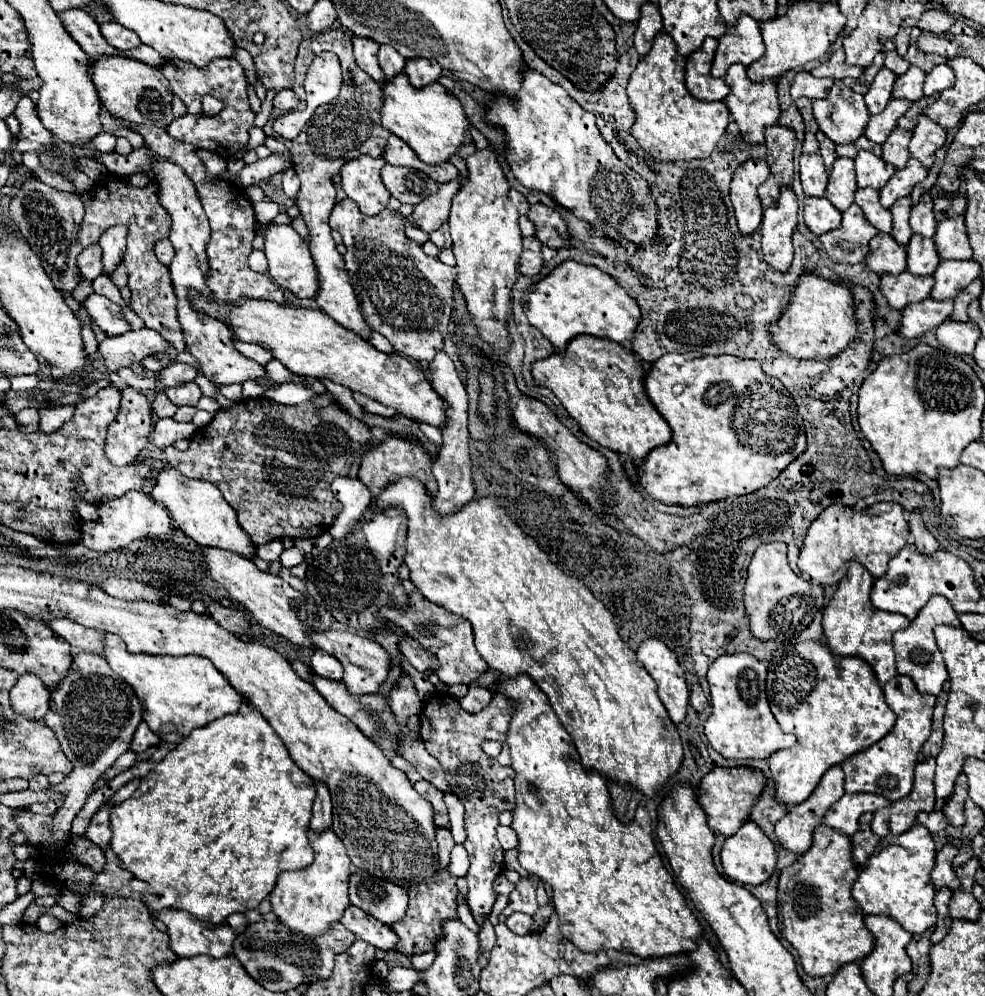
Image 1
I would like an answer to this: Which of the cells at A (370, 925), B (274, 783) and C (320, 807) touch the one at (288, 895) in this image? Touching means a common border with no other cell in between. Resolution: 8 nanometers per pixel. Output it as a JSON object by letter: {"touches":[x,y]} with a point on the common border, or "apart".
{"A":{"touches":[343,911]},"B":{"touches":[301,868]},"C":{"touches":[319,830]}}

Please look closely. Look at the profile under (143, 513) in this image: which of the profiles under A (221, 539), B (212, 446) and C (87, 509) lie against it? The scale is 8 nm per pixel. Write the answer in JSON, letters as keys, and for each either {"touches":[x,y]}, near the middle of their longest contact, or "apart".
{"A":{"touches":[164,506]},"B":"apart","C":{"touches":[96,519]}}

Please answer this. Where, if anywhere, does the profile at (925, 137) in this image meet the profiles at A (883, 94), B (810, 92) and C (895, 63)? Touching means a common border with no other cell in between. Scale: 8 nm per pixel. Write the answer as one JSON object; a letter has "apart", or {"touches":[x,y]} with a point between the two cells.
{"A":"apart","B":"apart","C":"apart"}

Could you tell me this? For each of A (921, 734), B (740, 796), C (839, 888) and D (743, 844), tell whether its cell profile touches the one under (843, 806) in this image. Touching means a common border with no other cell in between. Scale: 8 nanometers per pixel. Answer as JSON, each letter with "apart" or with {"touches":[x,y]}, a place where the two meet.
{"A":{"touches":[871,793]},"B":"apart","C":{"touches":[837,829]},"D":"apart"}

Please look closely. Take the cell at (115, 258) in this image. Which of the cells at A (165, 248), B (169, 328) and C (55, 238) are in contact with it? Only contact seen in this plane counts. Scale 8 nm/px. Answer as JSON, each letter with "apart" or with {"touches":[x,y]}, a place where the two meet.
{"A":"apart","B":{"touches":[126,236]},"C":"apart"}

